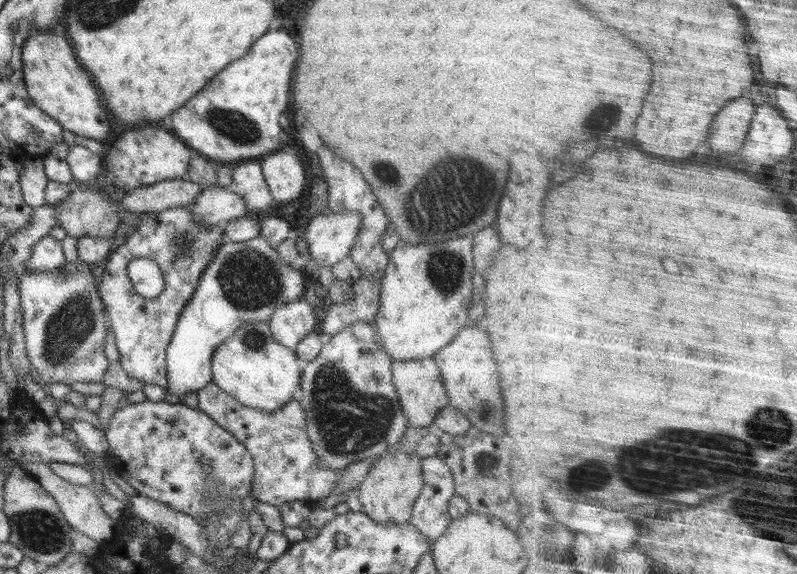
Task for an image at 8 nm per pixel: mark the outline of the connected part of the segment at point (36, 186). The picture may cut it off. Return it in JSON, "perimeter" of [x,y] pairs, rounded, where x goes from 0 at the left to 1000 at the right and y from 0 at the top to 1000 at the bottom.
{"perimeter":[[[36,274],[29,282],[24,324],[29,348],[40,362],[56,355],[56,329],[61,312],[56,307],[51,274]]]}

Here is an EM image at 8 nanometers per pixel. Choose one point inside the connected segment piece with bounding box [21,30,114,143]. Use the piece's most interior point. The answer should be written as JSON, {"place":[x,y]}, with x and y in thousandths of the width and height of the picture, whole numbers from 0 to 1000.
{"place":[74,148]}

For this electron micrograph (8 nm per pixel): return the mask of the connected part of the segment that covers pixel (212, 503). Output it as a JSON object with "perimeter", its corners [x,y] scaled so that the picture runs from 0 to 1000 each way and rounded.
{"perimeter":[[[186,695],[176,702],[163,702],[147,713],[141,723],[132,760],[136,768],[132,798],[147,822],[148,834],[163,855],[201,873],[223,892],[243,901],[248,909],[261,894],[276,897],[279,866],[305,869],[316,854],[317,803],[306,774],[271,739],[256,716],[236,709],[231,700],[216,704]]]}

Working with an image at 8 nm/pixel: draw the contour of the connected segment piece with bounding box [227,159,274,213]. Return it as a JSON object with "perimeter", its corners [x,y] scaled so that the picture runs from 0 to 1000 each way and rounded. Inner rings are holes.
{"perimeter":[[[309,279],[299,286],[292,301],[291,322],[285,326],[306,345],[311,368],[325,371],[343,350],[332,314],[326,279]]]}

